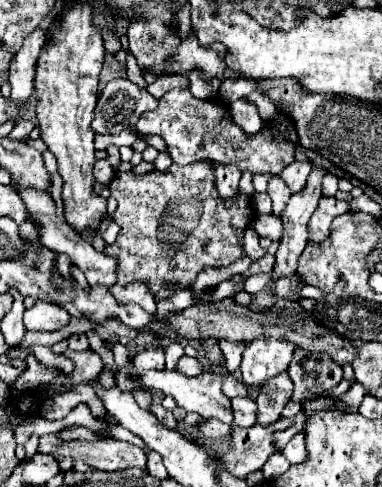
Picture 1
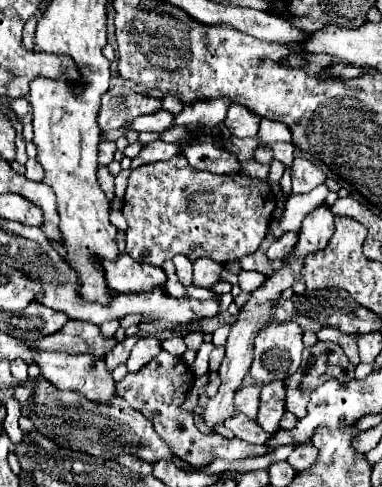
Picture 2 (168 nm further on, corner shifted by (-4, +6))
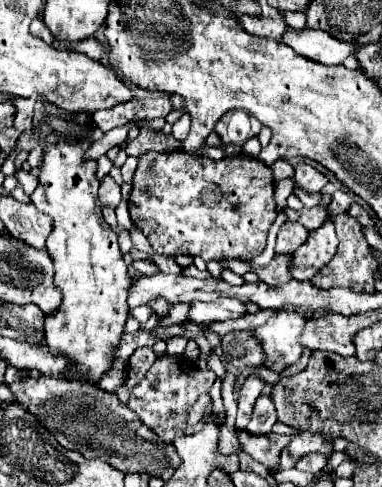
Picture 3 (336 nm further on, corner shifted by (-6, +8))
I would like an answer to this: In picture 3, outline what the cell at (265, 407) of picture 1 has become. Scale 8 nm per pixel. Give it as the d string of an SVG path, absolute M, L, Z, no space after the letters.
M260 396L254 404L254 412L252 412L252 418L246 426L246 432L252 434L252 436L268 434L272 430L274 422L276 422L274 402L270 400L270 396Z

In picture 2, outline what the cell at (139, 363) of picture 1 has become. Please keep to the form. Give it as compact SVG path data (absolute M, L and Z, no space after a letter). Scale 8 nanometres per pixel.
M162 350L154 360L150 360L146 366L142 366L138 372L128 372L124 380L116 384L118 394L138 412L142 412L152 424L154 430L160 434L160 438L170 446L170 450L186 460L192 466L206 466L216 458L224 460L240 460L240 458L250 458L250 456L264 456L266 446L256 446L250 442L244 442L240 438L224 438L224 436L210 436L202 434L196 424L192 412L180 410L180 404L184 402L188 390L194 384L194 374L188 370L186 364L170 356L166 350Z

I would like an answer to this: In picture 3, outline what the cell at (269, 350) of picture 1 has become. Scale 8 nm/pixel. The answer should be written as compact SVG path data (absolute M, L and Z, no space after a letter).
M280 310L280 312L274 312L264 326L256 328L256 336L262 342L262 348L266 352L266 360L270 360L270 370L284 372L288 366L292 366L294 362L300 360L302 346L298 344L298 336L302 334L304 324L306 324L306 316L302 316L300 312Z

